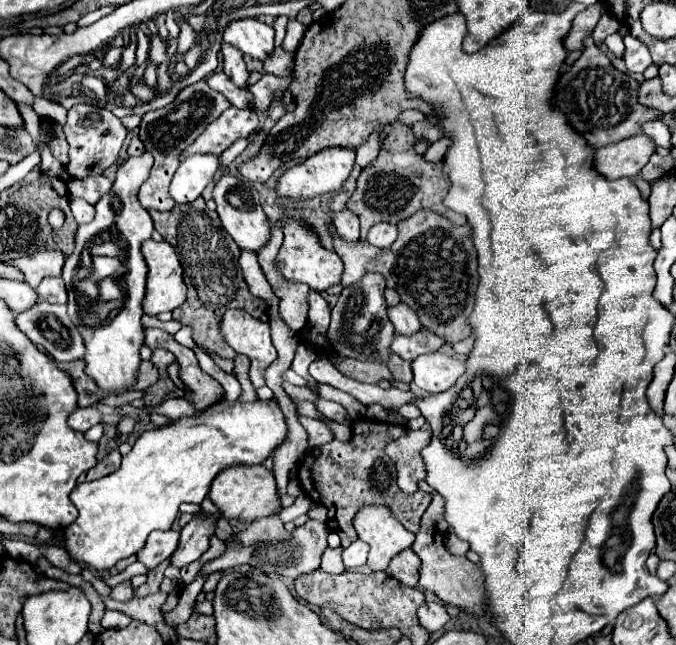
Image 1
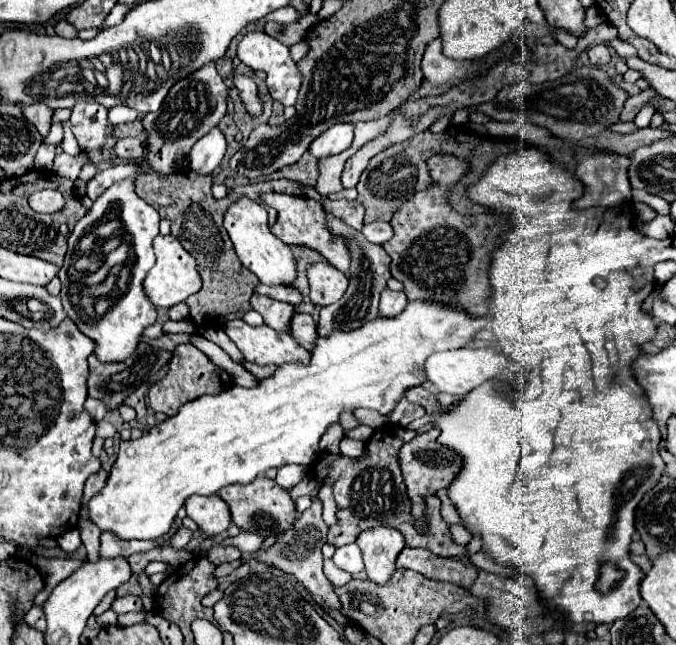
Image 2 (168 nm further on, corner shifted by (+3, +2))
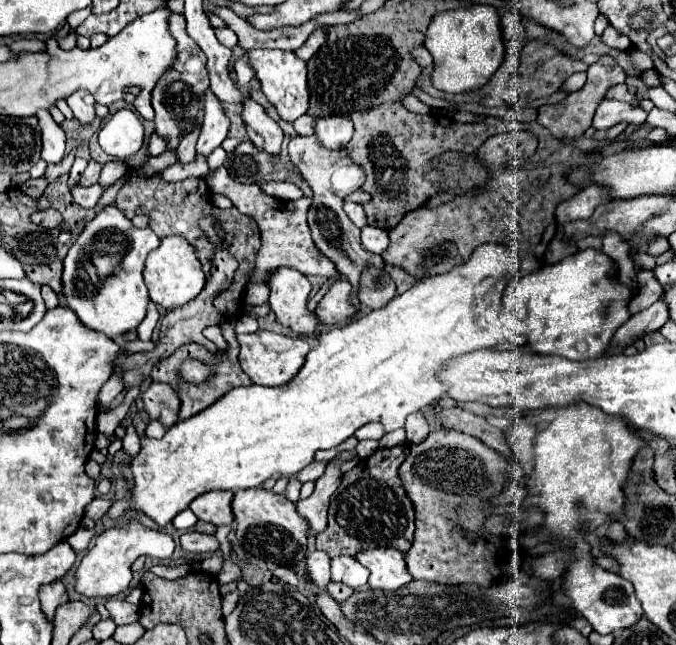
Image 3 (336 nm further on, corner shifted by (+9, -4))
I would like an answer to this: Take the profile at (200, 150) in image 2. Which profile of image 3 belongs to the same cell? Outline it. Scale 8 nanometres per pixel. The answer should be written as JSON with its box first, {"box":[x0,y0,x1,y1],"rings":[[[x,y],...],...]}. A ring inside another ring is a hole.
{"box":[197,89,229,157],"rings":[[[207,89],[207,97],[205,97],[205,121],[201,127],[201,135],[197,139],[197,153],[203,157],[209,157],[209,153],[213,149],[217,149],[223,139],[227,137],[227,129],[229,129],[229,119],[223,113],[221,103],[217,101],[217,97],[211,93],[211,89]]]}

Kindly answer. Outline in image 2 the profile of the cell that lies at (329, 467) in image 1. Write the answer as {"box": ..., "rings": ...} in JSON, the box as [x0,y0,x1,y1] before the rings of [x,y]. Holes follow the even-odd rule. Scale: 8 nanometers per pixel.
{"box":[313,423,469,557],"rings":[[[387,423],[381,429],[375,431],[375,435],[369,439],[369,455],[365,461],[355,463],[355,459],[349,457],[337,457],[331,453],[321,453],[319,459],[313,463],[313,479],[319,481],[319,485],[323,483],[333,483],[333,495],[335,495],[335,503],[337,503],[337,523],[333,523],[329,527],[329,543],[335,547],[343,547],[353,543],[359,533],[363,533],[365,529],[371,527],[379,527],[379,525],[387,525],[393,527],[397,531],[403,533],[405,537],[405,545],[407,547],[425,547],[437,555],[443,557],[469,557],[467,553],[467,545],[457,545],[451,539],[451,531],[449,531],[449,523],[441,517],[441,501],[439,497],[429,497],[427,499],[427,509],[429,509],[429,525],[427,525],[427,535],[417,533],[417,529],[413,527],[413,515],[411,515],[411,501],[405,493],[405,483],[401,477],[401,469],[399,469],[399,449],[411,441],[417,433],[415,431],[407,431],[399,425]]]}

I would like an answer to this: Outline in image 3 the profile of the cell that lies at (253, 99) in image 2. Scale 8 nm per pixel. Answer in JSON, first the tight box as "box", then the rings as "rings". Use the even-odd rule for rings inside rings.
{"box":[241,97,283,155],"rings":[[[249,97],[249,99],[243,101],[241,117],[247,125],[247,133],[249,133],[249,139],[253,141],[253,145],[267,151],[267,153],[271,153],[271,155],[279,155],[281,141],[283,141],[283,131],[265,113],[265,109]]]}

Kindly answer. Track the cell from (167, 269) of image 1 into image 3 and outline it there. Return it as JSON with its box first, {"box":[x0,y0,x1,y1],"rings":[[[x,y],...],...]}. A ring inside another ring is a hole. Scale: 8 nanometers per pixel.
{"box":[143,235,205,311],"rings":[[[177,235],[161,239],[161,245],[155,251],[151,251],[151,255],[147,257],[147,263],[145,263],[143,279],[149,289],[151,301],[169,311],[189,303],[205,287],[205,275],[201,271],[201,263],[199,263],[193,247],[183,237],[177,237]]]}

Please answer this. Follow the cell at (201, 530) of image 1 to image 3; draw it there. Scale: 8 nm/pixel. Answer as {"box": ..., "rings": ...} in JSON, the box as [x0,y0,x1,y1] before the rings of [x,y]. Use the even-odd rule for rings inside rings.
{"box":[189,491,233,527],"rings":[[[211,491],[207,495],[199,495],[197,499],[191,501],[189,509],[197,515],[197,519],[207,521],[215,527],[231,525],[233,515],[231,515],[231,491]]]}

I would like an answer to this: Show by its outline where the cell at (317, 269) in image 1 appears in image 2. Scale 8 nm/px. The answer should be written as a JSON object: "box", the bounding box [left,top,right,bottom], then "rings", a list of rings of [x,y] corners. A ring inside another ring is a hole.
{"box":[307,263,349,305],"rings":[[[329,263],[311,265],[307,271],[307,277],[311,285],[309,297],[315,305],[331,305],[339,301],[349,285],[347,277],[341,271],[333,269],[333,265]]]}

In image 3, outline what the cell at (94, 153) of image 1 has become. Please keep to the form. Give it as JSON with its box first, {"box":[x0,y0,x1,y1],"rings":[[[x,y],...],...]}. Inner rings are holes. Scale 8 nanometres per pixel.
{"box":[67,91,97,127],"rings":[[[77,91],[77,93],[73,93],[73,95],[67,99],[67,105],[71,107],[75,119],[77,119],[83,127],[91,125],[93,119],[97,117],[97,115],[95,115],[95,99],[93,99],[87,91]]]}

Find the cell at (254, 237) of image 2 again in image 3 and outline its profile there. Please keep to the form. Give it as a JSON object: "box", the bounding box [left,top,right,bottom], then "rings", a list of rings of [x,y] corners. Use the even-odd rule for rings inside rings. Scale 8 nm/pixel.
{"box":[267,267,317,333],"rings":[[[279,267],[279,271],[269,273],[267,287],[271,291],[269,307],[281,325],[287,325],[297,333],[315,331],[317,319],[307,311],[311,285],[305,275],[299,275],[299,271],[289,267]]]}

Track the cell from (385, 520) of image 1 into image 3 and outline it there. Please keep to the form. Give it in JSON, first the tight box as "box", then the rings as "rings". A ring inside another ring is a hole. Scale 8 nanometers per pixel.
{"box":[357,547,413,591],"rings":[[[375,547],[357,553],[357,561],[371,571],[369,587],[395,591],[407,585],[413,577],[407,573],[403,553],[395,547]]]}

